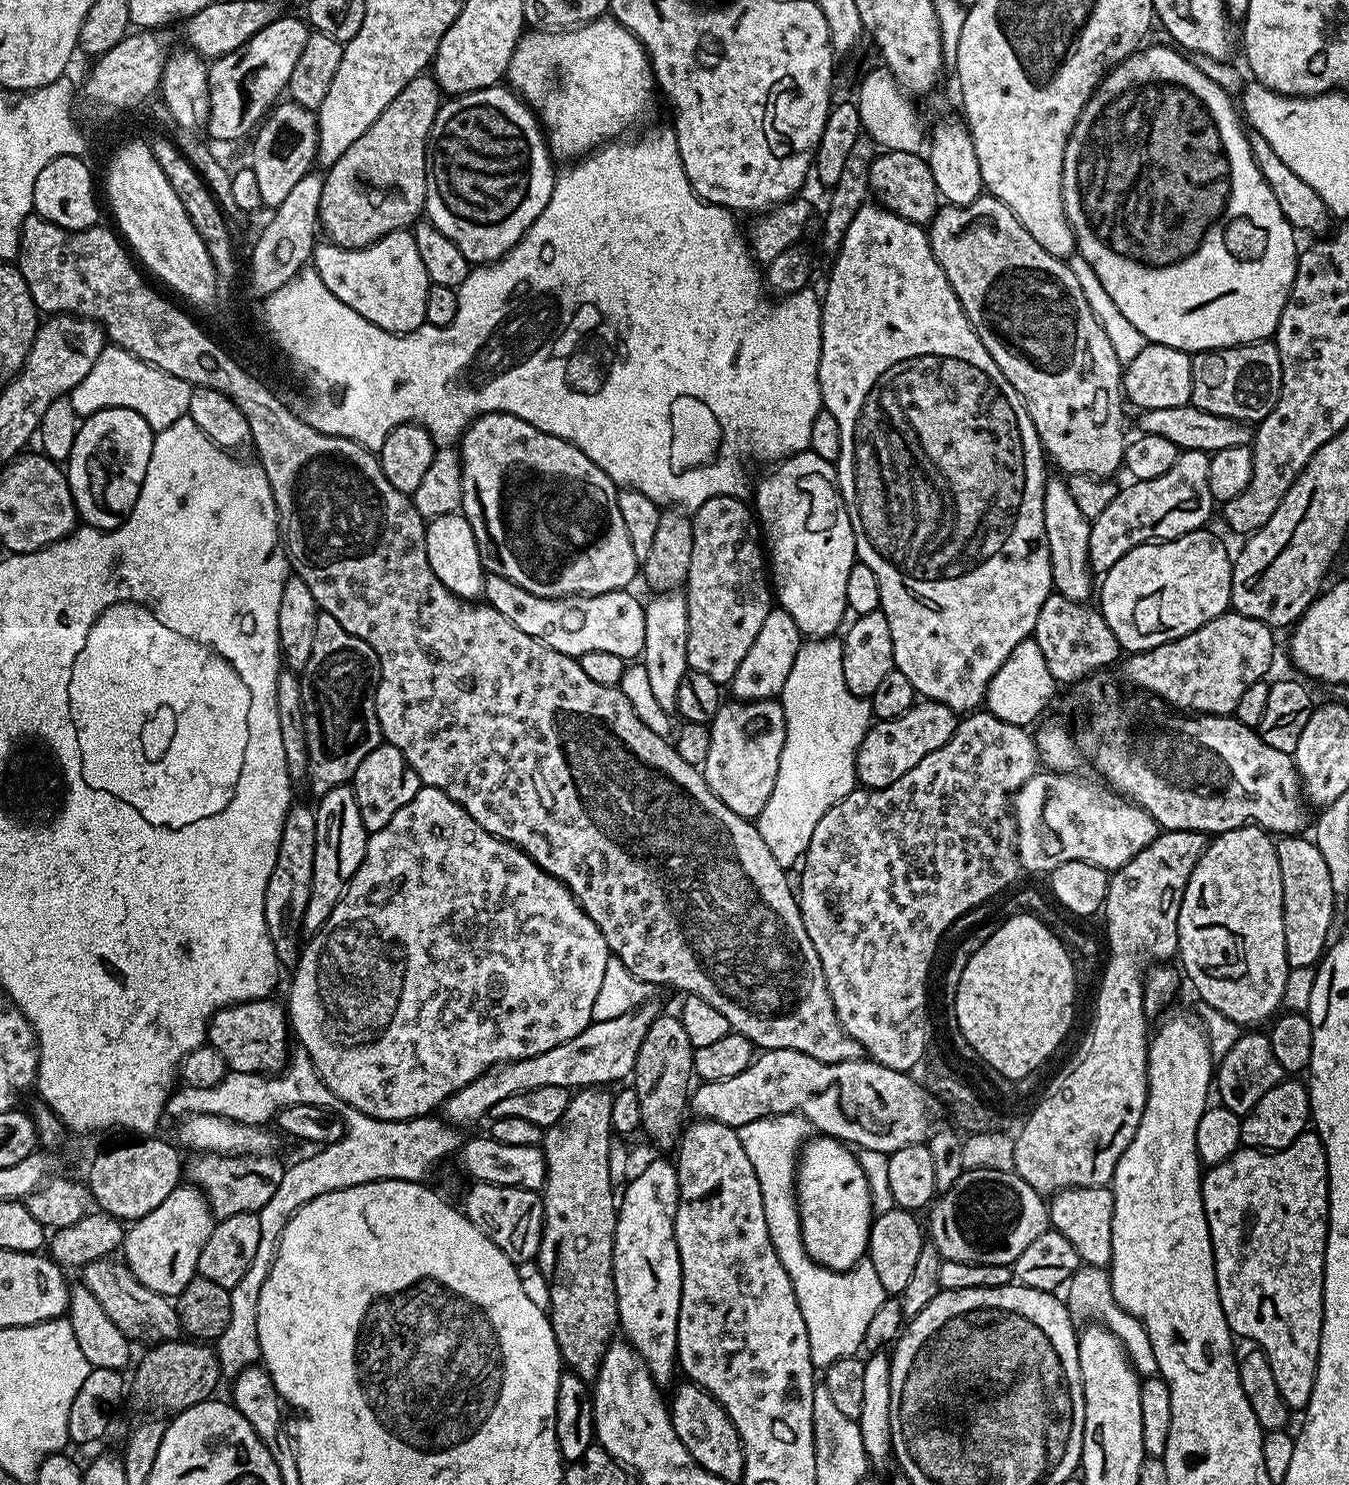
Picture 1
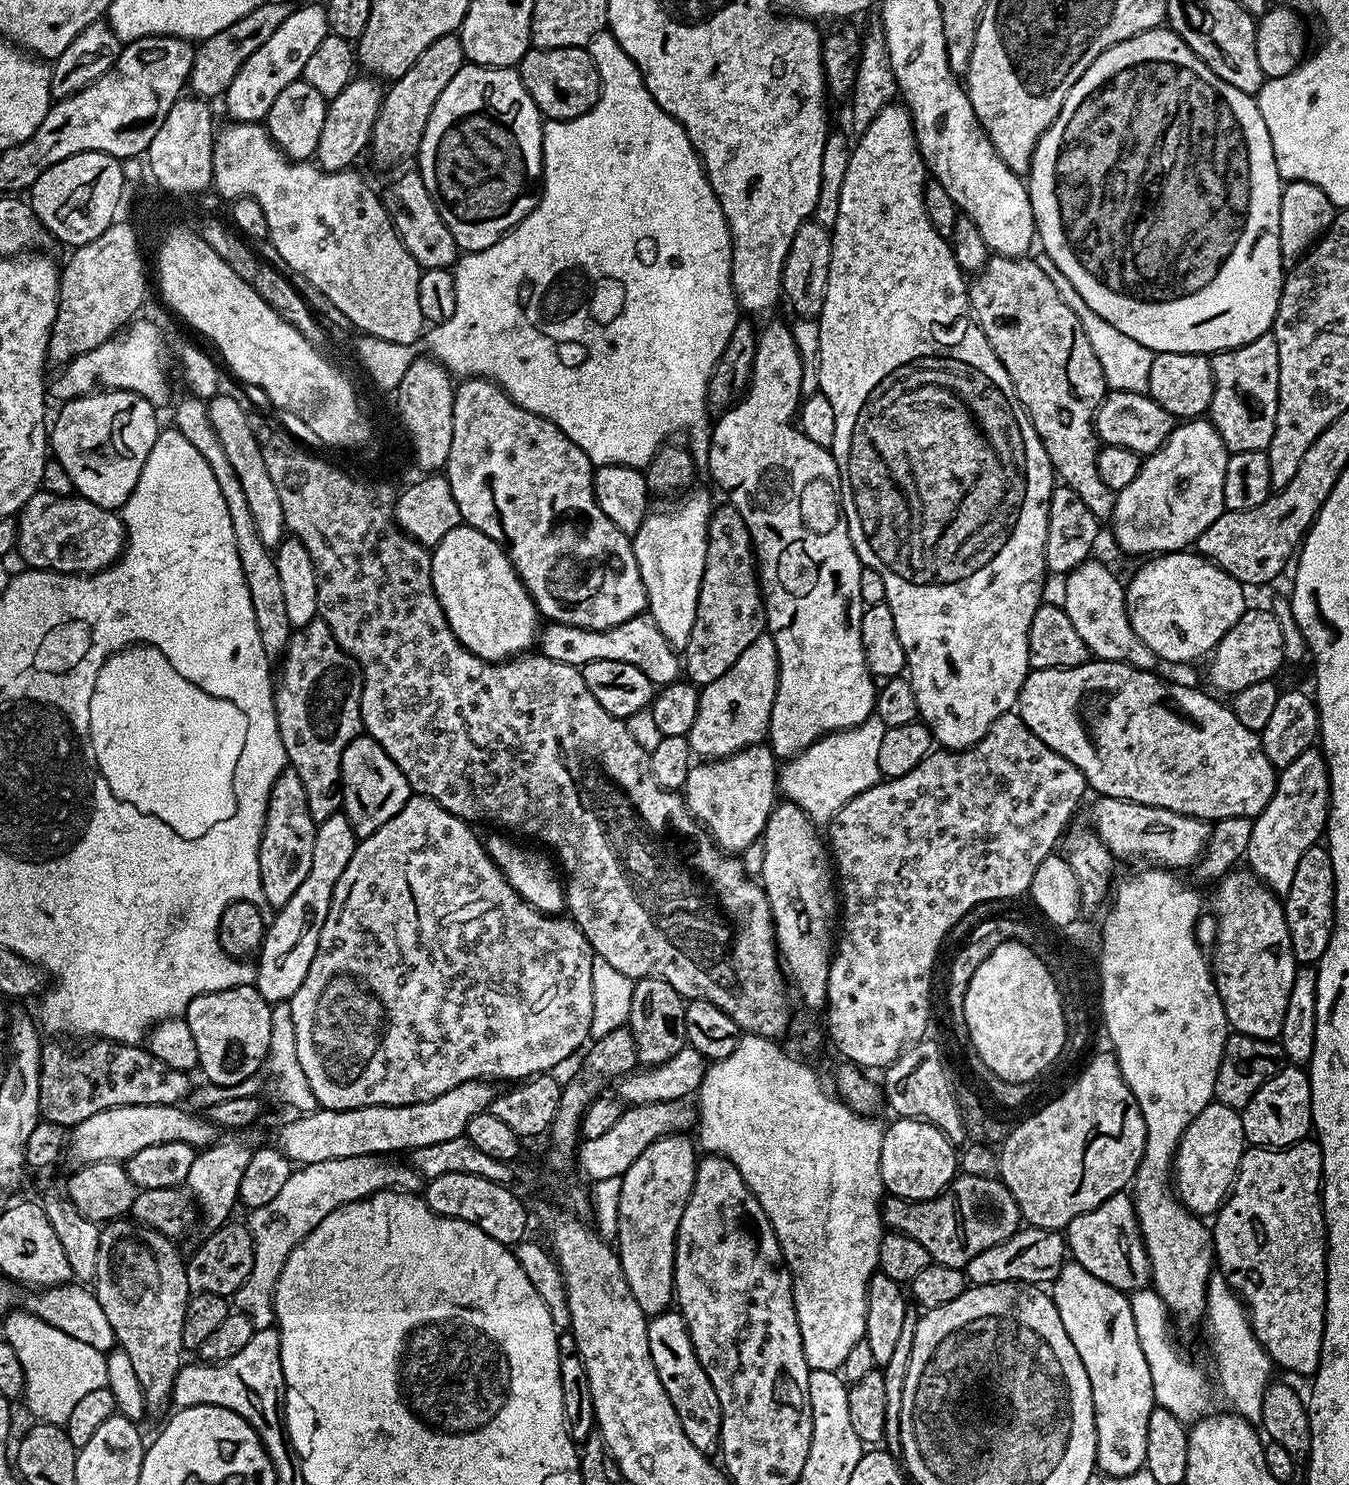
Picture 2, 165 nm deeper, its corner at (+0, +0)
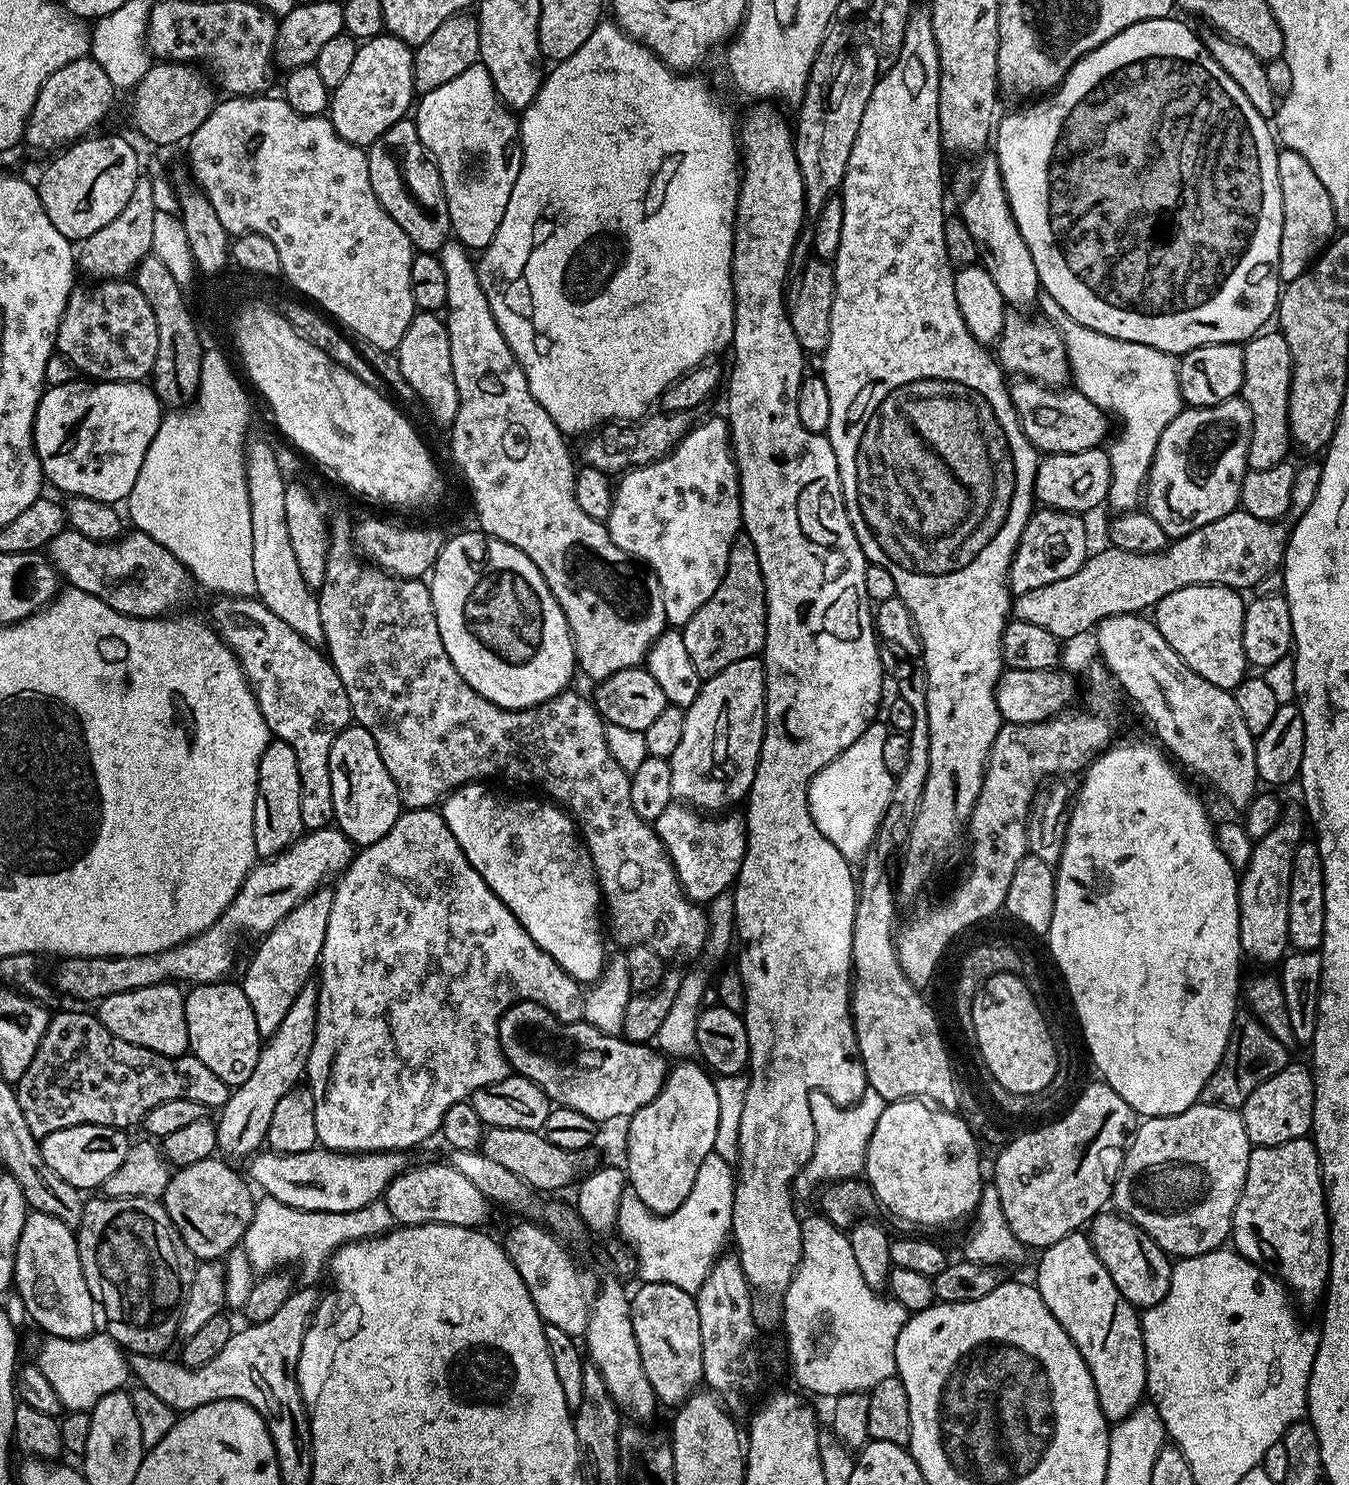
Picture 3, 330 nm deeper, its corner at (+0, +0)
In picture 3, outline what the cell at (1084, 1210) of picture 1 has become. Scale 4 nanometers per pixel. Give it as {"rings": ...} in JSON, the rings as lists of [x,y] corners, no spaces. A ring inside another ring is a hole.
{"rings":[[[1104,1210],[1092,1217],[1090,1221],[1090,1239],[1096,1257],[1106,1266],[1110,1278],[1114,1278],[1114,1286],[1132,1303],[1133,1308],[1143,1310],[1153,1308],[1162,1298],[1166,1298],[1166,1290],[1170,1290],[1172,1264],[1169,1257],[1156,1243],[1132,1220],[1112,1210]]]}

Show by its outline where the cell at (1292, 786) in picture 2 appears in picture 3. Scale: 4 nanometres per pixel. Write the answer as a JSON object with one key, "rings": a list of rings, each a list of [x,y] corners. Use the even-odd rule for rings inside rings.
{"rings":[[[1285,807],[1278,826],[1274,826],[1274,830],[1266,834],[1266,838],[1253,843],[1250,862],[1239,877],[1240,951],[1256,964],[1279,965],[1290,948],[1288,943],[1290,878],[1294,854],[1305,839],[1304,824],[1306,828],[1306,820],[1301,809],[1296,808]]]}

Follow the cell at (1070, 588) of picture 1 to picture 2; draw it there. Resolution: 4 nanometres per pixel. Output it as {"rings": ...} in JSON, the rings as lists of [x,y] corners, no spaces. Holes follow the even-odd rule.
{"rings":[[[1096,558],[1083,560],[1073,572],[1067,573],[1063,580],[1063,610],[1095,659],[1122,662],[1149,670],[1157,667],[1155,664],[1158,664],[1158,657],[1148,649],[1146,642],[1142,642],[1142,638],[1134,634],[1130,626],[1128,611],[1124,605],[1125,585],[1106,565],[1099,564]]]}

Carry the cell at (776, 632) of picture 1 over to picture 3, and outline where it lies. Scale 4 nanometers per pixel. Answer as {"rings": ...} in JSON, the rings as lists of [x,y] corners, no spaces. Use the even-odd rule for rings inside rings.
{"rings":[[[759,655],[750,658],[742,658],[738,662],[730,662],[726,670],[718,674],[707,677],[701,683],[698,698],[686,709],[686,727],[682,730],[682,738],[670,758],[670,786],[672,787],[673,797],[677,801],[683,802],[705,814],[720,814],[725,810],[732,810],[736,803],[743,801],[748,795],[750,786],[754,782],[754,774],[758,766],[758,758],[762,750],[762,738],[764,737],[764,695],[766,694],[766,674],[764,673],[764,661]]]}

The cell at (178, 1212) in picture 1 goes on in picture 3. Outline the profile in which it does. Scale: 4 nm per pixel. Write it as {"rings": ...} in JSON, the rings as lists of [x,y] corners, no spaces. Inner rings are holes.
{"rings":[[[309,982],[302,990],[298,990],[298,998],[294,998],[290,1010],[286,1010],[286,1018],[282,1018],[278,1030],[274,1030],[274,1034],[263,1041],[258,1066],[254,1066],[246,1082],[231,1089],[228,1101],[219,1109],[220,1120],[215,1121],[216,1147],[225,1157],[251,1158],[261,1151],[268,1139],[274,1106],[278,1106],[282,1094],[297,1087],[305,1079],[316,1033],[316,989],[317,985]]]}

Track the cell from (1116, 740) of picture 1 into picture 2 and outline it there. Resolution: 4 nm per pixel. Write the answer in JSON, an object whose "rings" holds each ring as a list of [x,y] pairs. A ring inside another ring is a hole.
{"rings":[[[1089,659],[1086,664],[1079,664],[1073,668],[1037,668],[1029,671],[1026,682],[1020,691],[1018,701],[1018,715],[1026,727],[1034,733],[1050,750],[1062,754],[1078,770],[1082,770],[1085,785],[1092,788],[1100,796],[1109,796],[1119,800],[1129,800],[1138,802],[1146,806],[1158,806],[1162,810],[1174,810],[1178,814],[1193,816],[1199,820],[1215,822],[1234,818],[1235,816],[1251,816],[1253,818],[1260,815],[1260,812],[1270,802],[1270,798],[1276,789],[1276,777],[1278,770],[1266,758],[1264,741],[1257,733],[1246,730],[1238,718],[1234,718],[1231,707],[1220,700],[1215,700],[1212,696],[1207,696],[1204,692],[1199,692],[1196,688],[1187,688],[1184,684],[1171,684],[1168,680],[1163,680],[1160,676],[1155,676],[1155,671],[1147,668],[1135,668],[1122,662],[1110,662],[1109,660]]]}

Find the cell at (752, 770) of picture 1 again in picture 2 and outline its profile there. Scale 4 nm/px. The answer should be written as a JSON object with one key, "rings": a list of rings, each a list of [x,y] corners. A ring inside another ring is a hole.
{"rings":[[[761,742],[720,760],[693,763],[692,769],[686,774],[682,795],[688,804],[688,811],[707,828],[717,848],[728,854],[743,853],[745,848],[757,843],[764,835],[764,827],[777,799],[775,796],[778,796],[778,757],[767,743]]]}

